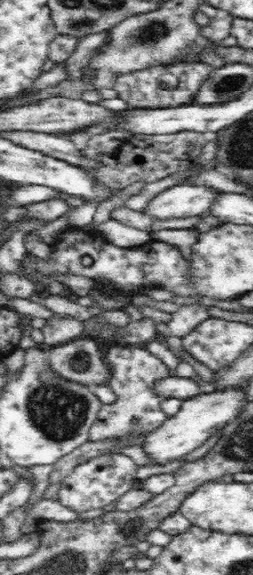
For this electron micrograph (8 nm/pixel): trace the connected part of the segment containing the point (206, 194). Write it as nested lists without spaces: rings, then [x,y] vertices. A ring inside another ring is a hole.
[[[181,184],[156,194],[145,212],[158,220],[188,218],[210,214],[222,190],[210,185]]]

